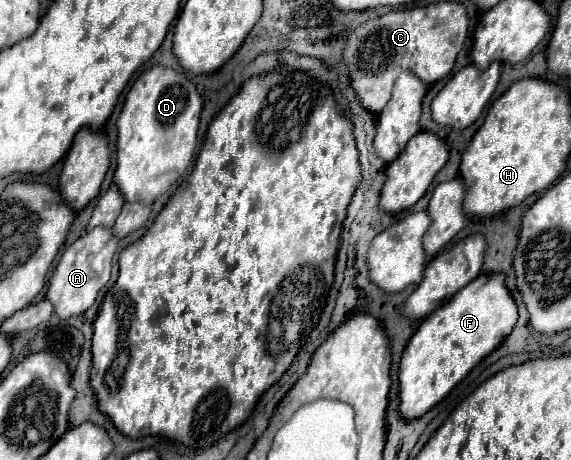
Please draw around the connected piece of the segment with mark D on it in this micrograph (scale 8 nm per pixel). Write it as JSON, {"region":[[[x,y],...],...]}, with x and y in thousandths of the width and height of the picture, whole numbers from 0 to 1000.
{"region":[[[270,141],[242,163],[217,215],[203,267],[200,398],[217,437],[252,437],[256,446],[266,446],[308,389],[326,380],[343,320],[354,228],[357,220],[340,180],[305,150]]]}

